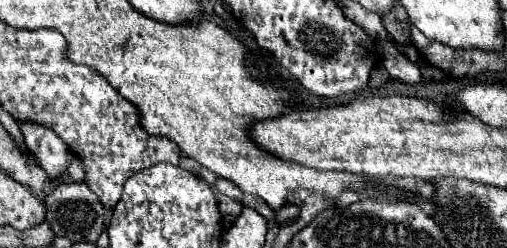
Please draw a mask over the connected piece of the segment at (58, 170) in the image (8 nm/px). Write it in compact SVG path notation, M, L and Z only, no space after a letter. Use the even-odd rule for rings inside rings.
M16 120L16 124L22 130L26 146L30 148L30 152L34 154L34 158L38 160L38 164L44 166L44 170L50 176L64 174L66 168L68 168L68 164L72 162L74 154L62 142L62 138L58 138L50 128L42 126L42 124L36 124L36 122Z

